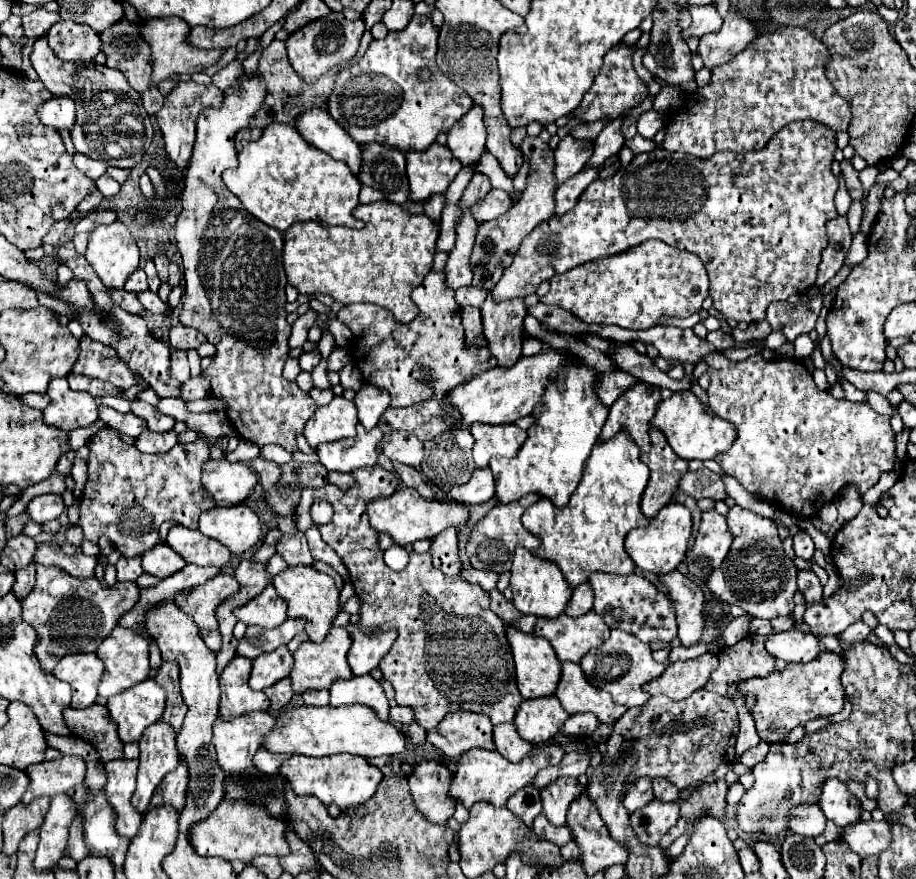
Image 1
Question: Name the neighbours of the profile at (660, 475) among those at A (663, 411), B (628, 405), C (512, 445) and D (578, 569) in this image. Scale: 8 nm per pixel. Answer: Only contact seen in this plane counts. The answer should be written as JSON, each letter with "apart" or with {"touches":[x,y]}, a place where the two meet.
{"A":{"touches":[668,443]},"B":{"touches":[649,440]},"C":"apart","D":{"touches":[644,489]}}

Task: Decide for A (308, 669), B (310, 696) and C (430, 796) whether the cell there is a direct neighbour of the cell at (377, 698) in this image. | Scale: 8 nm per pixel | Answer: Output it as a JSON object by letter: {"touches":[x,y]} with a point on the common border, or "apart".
{"A":{"touches":[341,678]},"B":{"touches":[329,696]},"C":"apart"}

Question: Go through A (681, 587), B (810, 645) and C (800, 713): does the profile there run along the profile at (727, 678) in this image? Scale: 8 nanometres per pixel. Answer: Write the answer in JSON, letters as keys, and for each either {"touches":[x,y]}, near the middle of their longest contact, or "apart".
{"A":"apart","B":{"touches":[766,648]},"C":{"touches":[755,676]}}

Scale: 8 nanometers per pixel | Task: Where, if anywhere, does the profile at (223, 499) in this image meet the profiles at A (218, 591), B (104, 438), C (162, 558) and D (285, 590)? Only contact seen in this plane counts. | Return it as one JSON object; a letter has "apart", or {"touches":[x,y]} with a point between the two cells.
{"A":"apart","B":{"touches":[202,484]},"C":"apart","D":"apart"}

